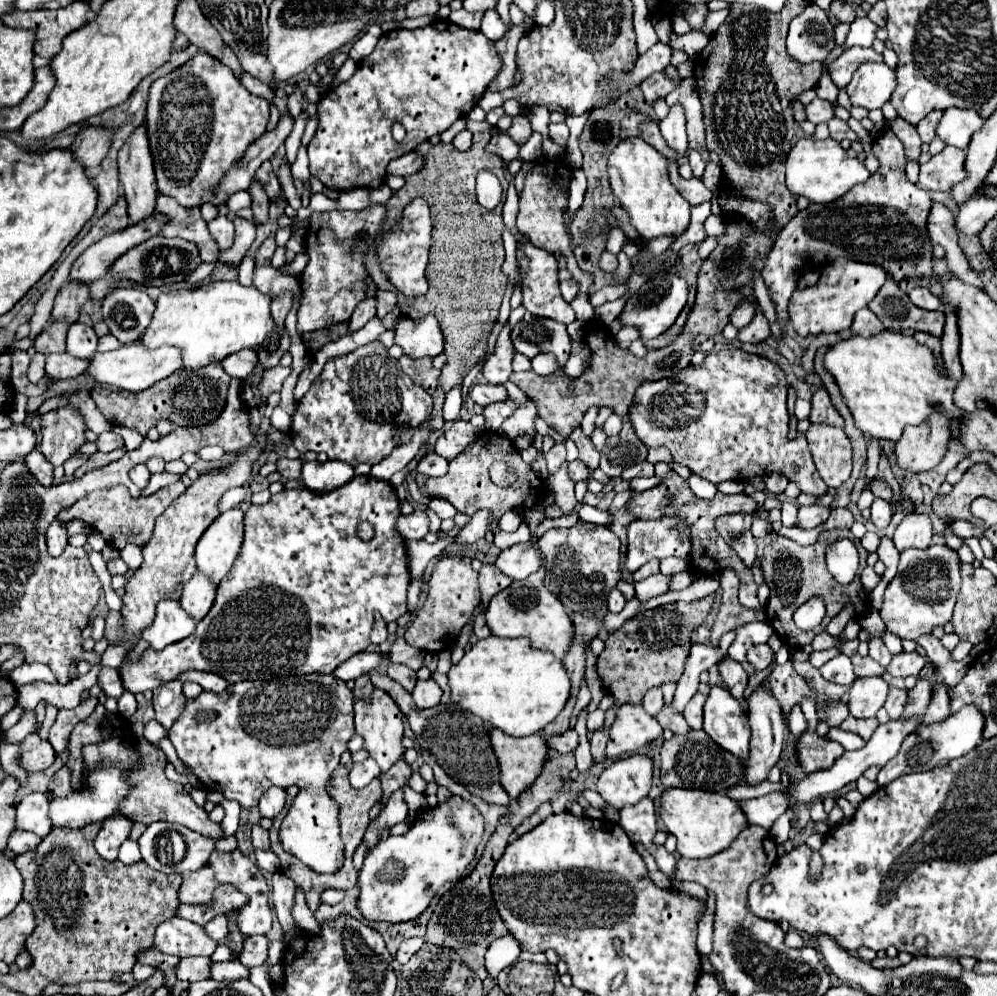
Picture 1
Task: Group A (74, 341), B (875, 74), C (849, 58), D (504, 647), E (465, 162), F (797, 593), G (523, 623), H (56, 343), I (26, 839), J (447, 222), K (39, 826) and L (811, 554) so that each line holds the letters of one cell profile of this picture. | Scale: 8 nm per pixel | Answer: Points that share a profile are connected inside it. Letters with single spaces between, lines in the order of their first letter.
A
B
C
D
E J
F L
G
H
I
K

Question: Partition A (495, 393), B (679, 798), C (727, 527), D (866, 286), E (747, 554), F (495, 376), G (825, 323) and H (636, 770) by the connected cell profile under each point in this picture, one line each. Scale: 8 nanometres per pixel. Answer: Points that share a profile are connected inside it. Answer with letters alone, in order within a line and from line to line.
A
B
C E
D G
F
H

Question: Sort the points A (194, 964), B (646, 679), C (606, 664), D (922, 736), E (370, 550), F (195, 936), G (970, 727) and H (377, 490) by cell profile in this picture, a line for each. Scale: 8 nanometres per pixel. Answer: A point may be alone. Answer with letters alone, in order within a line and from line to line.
A
B C
D G
E H
F

